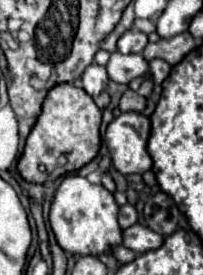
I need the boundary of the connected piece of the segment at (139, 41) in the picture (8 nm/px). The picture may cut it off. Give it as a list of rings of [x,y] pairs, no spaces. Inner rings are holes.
[[[128,29],[118,39],[118,51],[122,51],[122,53],[142,53],[142,49],[146,47],[146,43],[148,43],[146,33],[142,33],[138,29]]]

